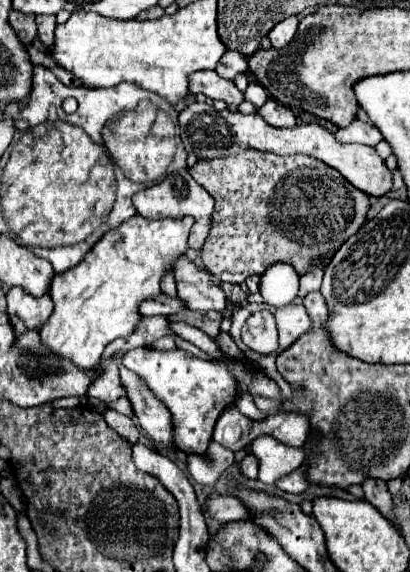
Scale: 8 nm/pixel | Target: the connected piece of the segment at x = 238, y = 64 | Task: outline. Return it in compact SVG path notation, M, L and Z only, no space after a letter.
M227 51L217 63L215 71L223 79L233 79L237 73L247 73L247 57L237 51Z

